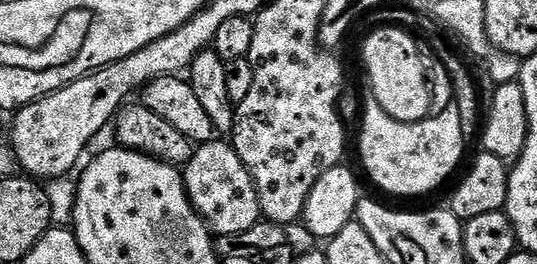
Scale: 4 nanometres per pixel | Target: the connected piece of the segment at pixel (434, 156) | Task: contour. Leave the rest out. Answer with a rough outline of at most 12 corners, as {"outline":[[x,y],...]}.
{"outline":[[365,98],[360,158],[378,189],[416,198],[459,168],[454,104],[417,122]]}

